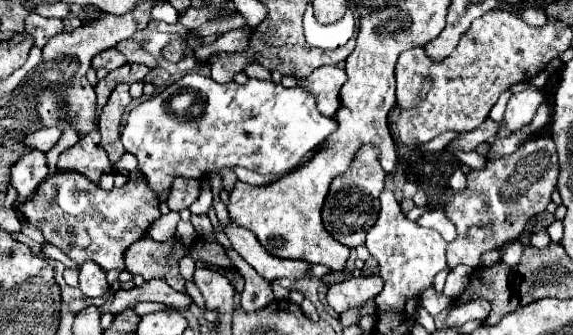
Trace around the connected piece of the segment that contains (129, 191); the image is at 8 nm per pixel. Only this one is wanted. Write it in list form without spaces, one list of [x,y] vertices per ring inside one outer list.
[[[55,171],[33,191],[33,195],[19,205],[21,215],[41,229],[45,243],[57,245],[73,261],[87,259],[109,269],[125,269],[125,249],[141,239],[149,225],[159,219],[155,195],[143,179],[129,179],[121,189],[101,189],[77,171]]]

